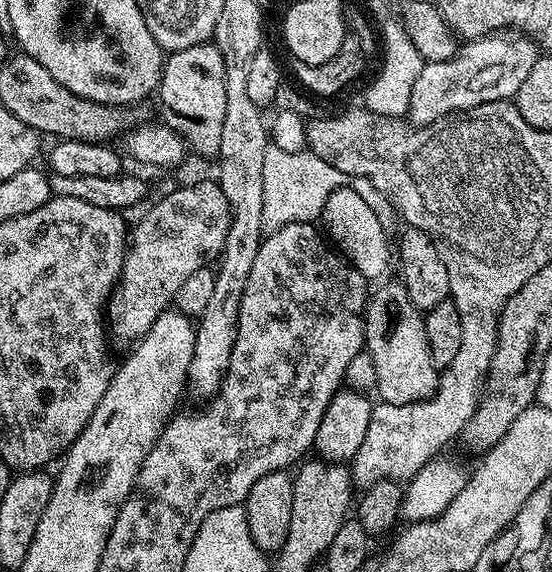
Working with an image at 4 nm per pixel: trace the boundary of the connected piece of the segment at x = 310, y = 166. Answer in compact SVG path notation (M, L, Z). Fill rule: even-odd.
M269 144L262 164L261 224L271 233L293 222L314 223L325 208L325 200L344 185L345 175L310 152L285 152Z

